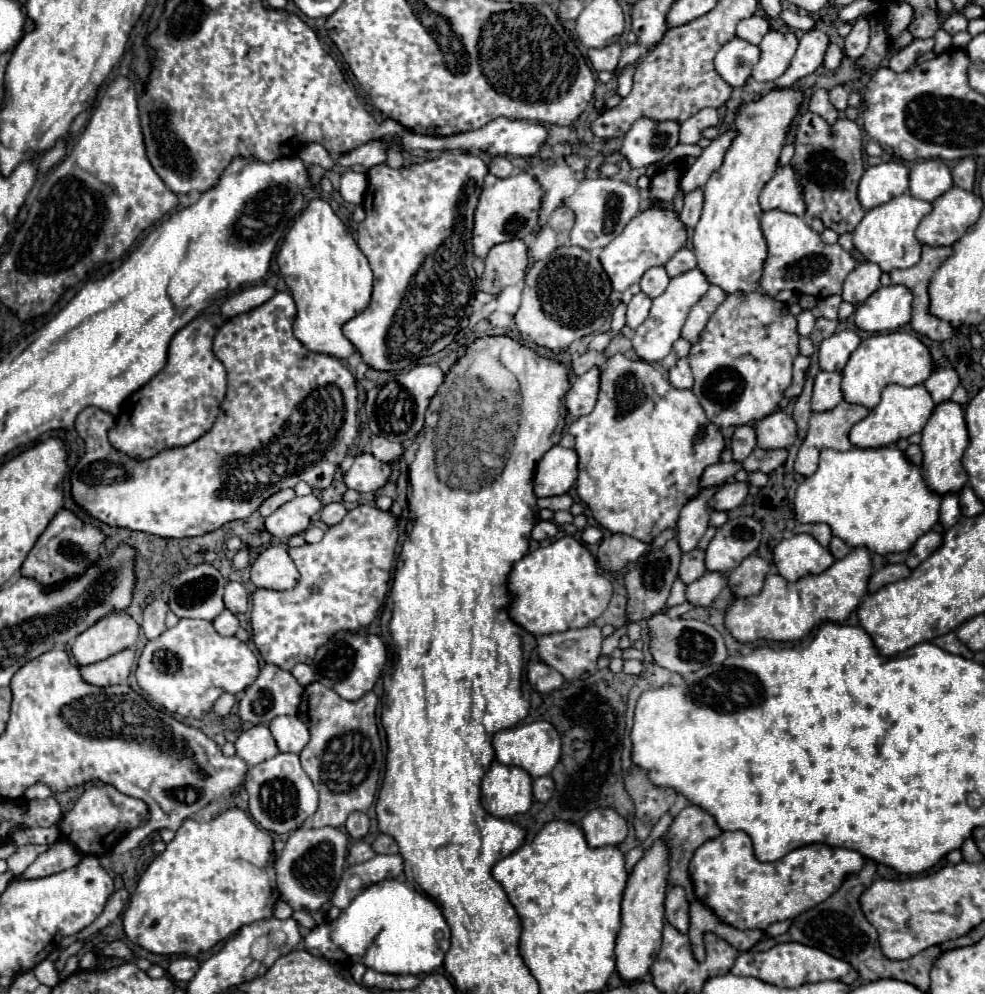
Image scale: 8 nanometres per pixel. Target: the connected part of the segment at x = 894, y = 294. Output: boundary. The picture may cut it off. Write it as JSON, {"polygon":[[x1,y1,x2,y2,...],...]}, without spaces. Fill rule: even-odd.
{"polygon":[[881,286,855,310,855,326,865,332,897,330,911,320,911,300,907,286]]}

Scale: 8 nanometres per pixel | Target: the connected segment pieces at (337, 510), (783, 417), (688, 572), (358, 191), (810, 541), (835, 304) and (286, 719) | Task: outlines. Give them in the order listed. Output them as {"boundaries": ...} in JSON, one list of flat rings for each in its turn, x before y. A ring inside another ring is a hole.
{"boundaries":[[[333,502,333,504,327,504,323,506,321,510,321,520,327,524,327,526,335,526,339,524,347,514,347,508,341,504,341,502]],[[777,410,755,426,759,448,787,448,797,440,797,426,791,414]],[[695,548,691,552,685,552,681,558,681,568,679,568,679,576,685,584,695,582,697,578,701,578,705,574,705,550]],[[349,168,341,176,341,196,343,196,345,202,361,204,365,190,367,190,367,176,365,176,365,172,357,172,357,170]],[[795,534,775,546,773,562,785,580,797,582,809,574,825,572,835,558,813,536]],[[829,296,829,298,823,298,823,300,819,300,819,304,817,304,817,312,819,312,823,318,835,320,835,318,837,318,839,304,841,304,841,296]],[[277,716,269,724,269,730,281,752,299,754,309,742,309,730,297,716]]]}

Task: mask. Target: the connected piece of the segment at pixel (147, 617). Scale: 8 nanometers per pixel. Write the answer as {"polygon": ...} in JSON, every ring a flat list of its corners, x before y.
{"polygon":[[153,600,151,604,147,604,147,608,143,612,141,628,149,640,161,636,167,630,167,626,165,626,167,612,169,612,169,604,163,600]]}

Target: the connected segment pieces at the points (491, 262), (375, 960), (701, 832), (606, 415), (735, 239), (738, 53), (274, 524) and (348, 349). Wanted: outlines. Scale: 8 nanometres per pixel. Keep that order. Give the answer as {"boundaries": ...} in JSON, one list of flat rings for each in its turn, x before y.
{"boundaries":[[[509,240,493,246,485,258,481,288,489,294,499,294,511,284,521,284,527,264,529,256,523,240]],[[383,880,365,888,339,918,309,932,305,950,331,962,361,962,367,968,387,974,423,976,443,966,451,946,451,930,439,906,425,894,399,880]],[[689,804,685,806,677,818,673,820,669,832,667,832,667,840,671,846,671,854,669,854,669,862,671,862,671,876,669,882,671,884,679,884,687,890,687,898,689,902,693,902,695,896,695,886,689,874,689,860,693,858,695,850,721,834,721,828,717,826,715,818,705,812,703,808]],[[615,354,601,372,601,390,597,406,591,414,577,418,569,432,575,436,579,454,577,494,591,510,601,528,613,534,629,534,649,542,663,530,677,530,681,508,699,492,699,480,707,466,721,462,725,440,719,428,707,420,705,410,691,390,677,390,651,364,643,360,627,360]],[[775,86,755,100,741,104,733,120,733,126,737,126,737,138,733,138,733,146,725,152,721,168,711,174,703,188,705,206,701,220,693,230,697,268,711,284,721,286,727,294,737,290,751,292,759,288,757,280,763,272,767,246,759,226,763,210,757,198,777,170,787,132,793,124,793,118,799,114,801,104,803,92,795,86]],[[743,38,729,40,715,56,715,70,731,86,743,86,751,74,751,68,759,62,761,48,745,42]],[[297,496,265,518,265,528,275,538,291,538,307,530,311,516,321,508,317,496]],[[313,198,307,204,307,208,295,218,293,226,289,228,277,252,277,264,297,306,297,316,293,322,295,336,313,352,325,352,339,360,345,360,349,354,353,354,355,346,343,336,341,326,367,308,373,288,373,272,369,268,365,254,361,252,355,238,347,230,347,226,341,222,341,218,331,210,331,206,323,198]]]}

